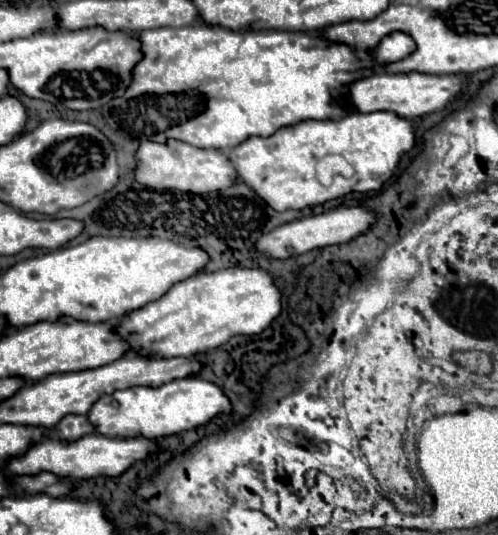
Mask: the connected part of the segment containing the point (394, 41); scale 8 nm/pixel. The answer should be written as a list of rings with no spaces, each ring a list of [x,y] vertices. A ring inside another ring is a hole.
[[[195,23],[187,27],[161,27],[137,33],[141,41],[143,59],[133,67],[133,81],[125,89],[123,97],[115,97],[105,105],[105,125],[115,129],[125,139],[139,141],[185,141],[201,149],[231,149],[243,143],[247,137],[271,137],[277,129],[297,125],[309,119],[339,119],[345,115],[347,85],[363,75],[379,71],[385,63],[399,61],[415,51],[415,43],[405,33],[387,35],[375,49],[375,59],[365,61],[355,57],[351,47],[325,43],[321,35],[305,35],[291,31],[229,31],[223,27],[211,27]],[[165,95],[195,95],[201,97],[203,107],[189,119],[169,123],[165,127],[163,97]]]

